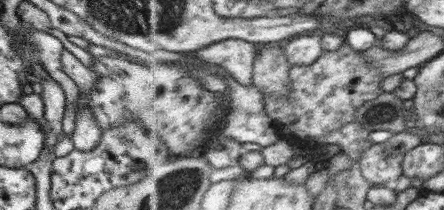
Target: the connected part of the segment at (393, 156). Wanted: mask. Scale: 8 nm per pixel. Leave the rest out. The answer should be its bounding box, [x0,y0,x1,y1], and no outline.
[359,130,424,187]

